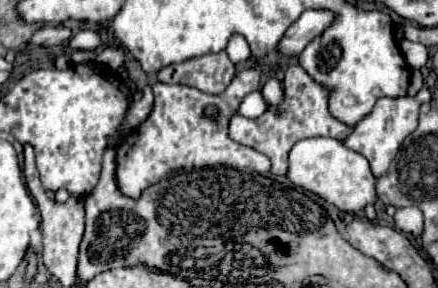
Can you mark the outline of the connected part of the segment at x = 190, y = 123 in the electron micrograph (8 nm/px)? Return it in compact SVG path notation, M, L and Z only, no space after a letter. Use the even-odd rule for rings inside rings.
M242 69L234 79L232 83L226 87L224 93L220 95L208 95L208 93L202 93L194 87L188 87L188 85L166 85L166 83L154 83L152 85L152 91L154 91L154 109L152 113L148 115L148 119L138 125L132 133L128 133L124 137L124 141L116 147L118 155L116 155L116 181L122 189L124 195L132 197L132 199L138 199L140 197L140 191L146 189L148 185L160 181L162 177L166 177L168 173L176 171L176 169L202 169L202 167L210 167L210 165L230 165L234 169L240 169L240 171L256 171L260 175L268 173L270 171L270 159L250 147L244 147L236 141L232 141L228 137L228 119L232 113L238 111L242 99L250 93L250 91L256 91L260 87L260 71L258 69ZM206 107L218 107L218 117L208 117L204 113Z

